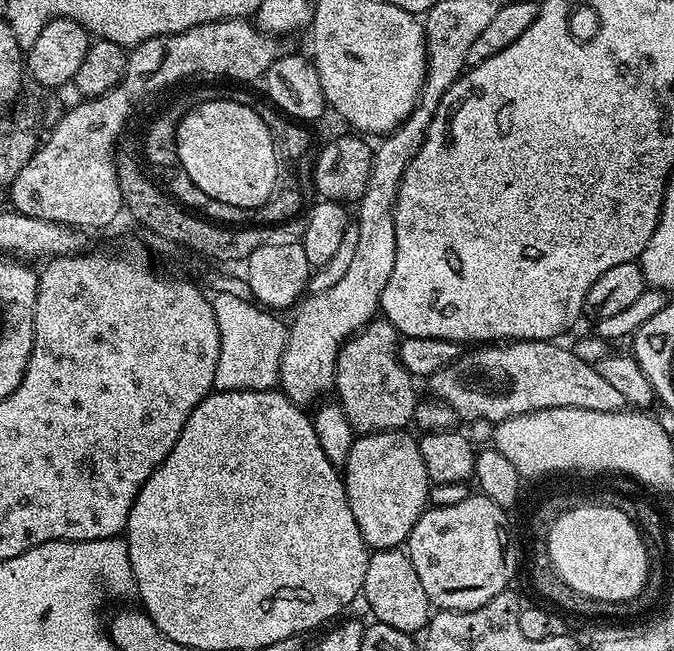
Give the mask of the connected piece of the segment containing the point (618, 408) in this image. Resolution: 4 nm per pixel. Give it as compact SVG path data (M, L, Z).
M513 340L503 346L480 346L477 352L465 351L457 360L450 362L438 374L427 377L426 384L433 397L448 404L461 421L492 420L499 422L521 416L527 412L537 412L547 408L567 408L569 410L598 410L599 412L623 412L626 403L622 393L611 382L606 382L598 374L595 363L578 358L571 347L563 348L560 342L550 340Z

